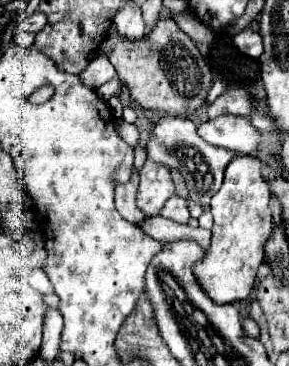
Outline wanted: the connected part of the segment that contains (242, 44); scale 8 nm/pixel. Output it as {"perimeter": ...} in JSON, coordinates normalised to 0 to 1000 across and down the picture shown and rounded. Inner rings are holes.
{"perimeter":[[[865,77],[824,87],[824,93],[810,98],[810,120],[817,120],[817,131],[824,131],[837,148],[851,148],[851,153],[865,153],[865,158],[900,158],[900,148],[907,148],[907,137],[913,137],[900,93],[879,87],[879,82],[865,82]]]}

